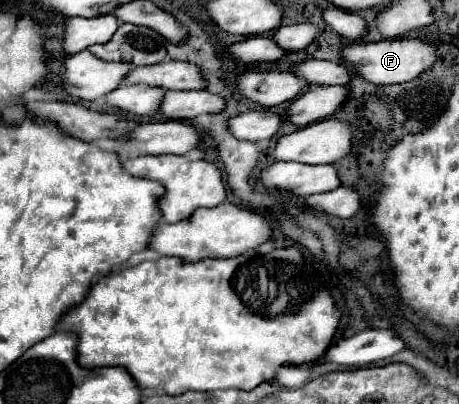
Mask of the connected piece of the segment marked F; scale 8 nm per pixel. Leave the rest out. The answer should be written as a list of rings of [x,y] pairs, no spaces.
[[[384,39],[376,43],[352,43],[342,49],[344,61],[366,81],[376,83],[376,85],[388,85],[388,83],[406,83],[416,79],[422,71],[428,71],[436,59],[438,59],[438,49],[434,43],[424,41],[424,39]]]

